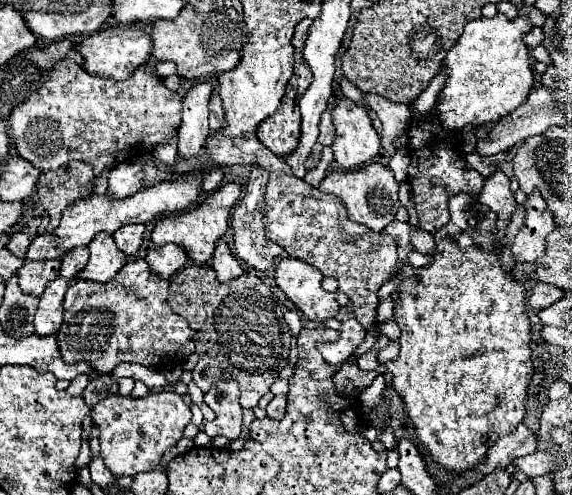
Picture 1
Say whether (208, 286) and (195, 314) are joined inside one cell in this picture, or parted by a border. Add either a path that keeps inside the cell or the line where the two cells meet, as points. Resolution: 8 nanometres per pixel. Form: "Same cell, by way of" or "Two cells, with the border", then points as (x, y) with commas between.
Same cell, by way of (199, 291)

